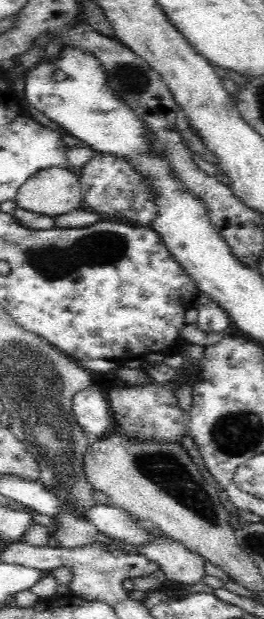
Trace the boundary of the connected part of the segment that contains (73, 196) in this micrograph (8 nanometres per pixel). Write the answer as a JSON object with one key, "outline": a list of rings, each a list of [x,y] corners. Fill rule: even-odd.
{"outline":[[[62,166],[35,172],[16,194],[19,208],[37,214],[58,217],[77,210],[83,200],[80,177]]]}

